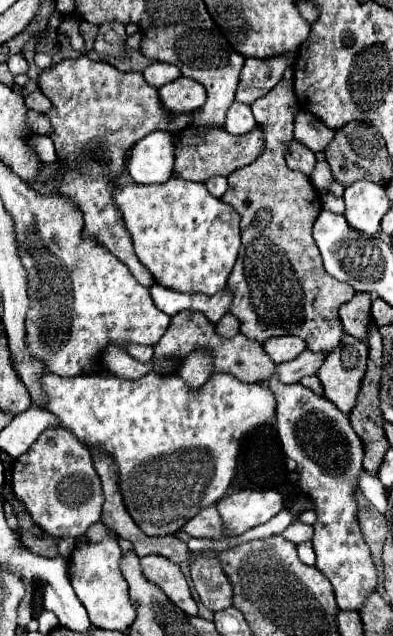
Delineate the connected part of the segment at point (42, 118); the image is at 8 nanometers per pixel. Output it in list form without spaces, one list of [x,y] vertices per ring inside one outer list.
[[[33,110],[27,112],[27,125],[29,125],[32,131],[40,135],[48,136],[51,130],[48,118],[44,114]]]

